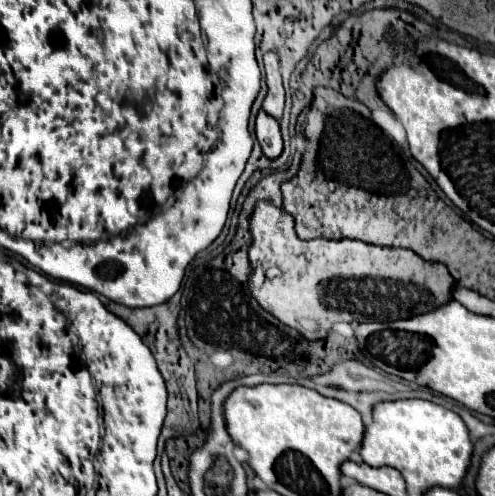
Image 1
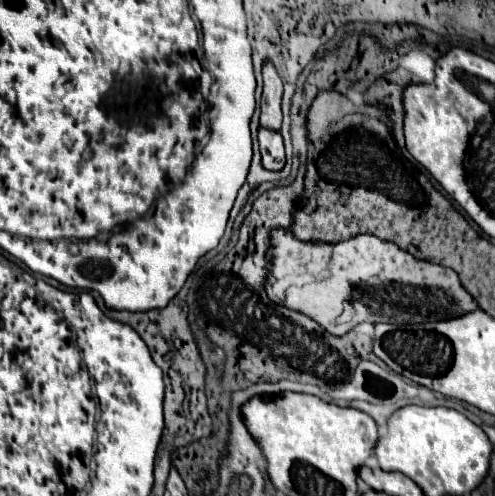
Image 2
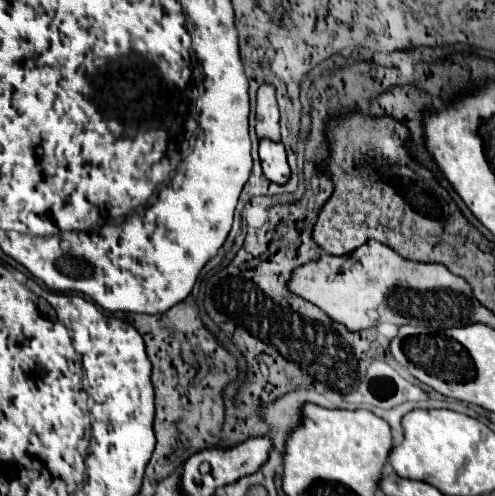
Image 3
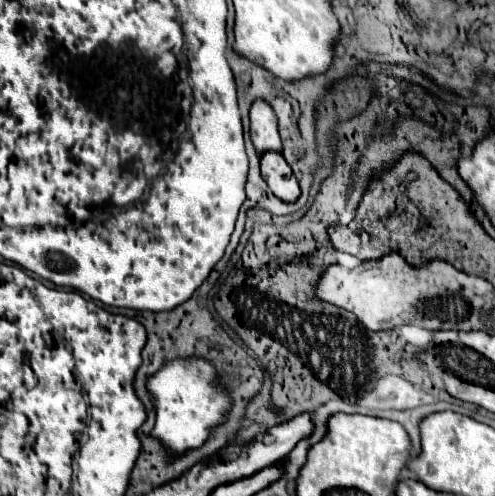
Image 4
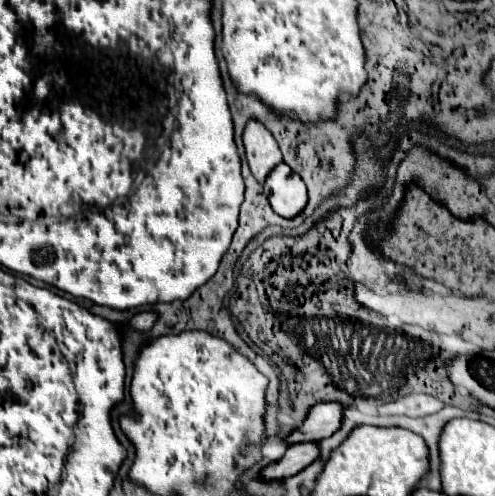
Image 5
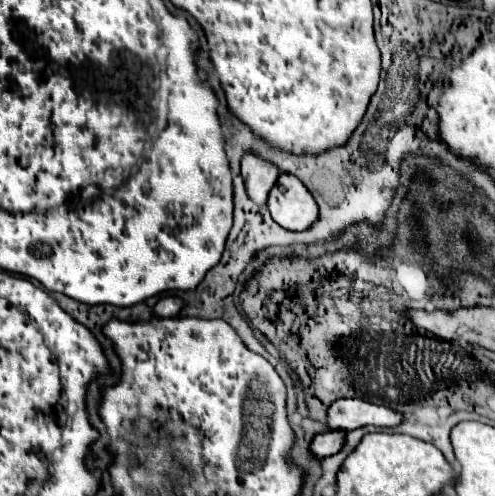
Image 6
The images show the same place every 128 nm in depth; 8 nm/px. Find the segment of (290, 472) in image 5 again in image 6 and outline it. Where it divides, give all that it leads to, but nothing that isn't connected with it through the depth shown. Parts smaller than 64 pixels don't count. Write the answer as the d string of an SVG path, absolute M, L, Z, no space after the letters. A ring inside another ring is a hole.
M324 432L314 436L314 440L310 442L310 452L316 458L326 458L336 454L342 448L344 442L344 432Z

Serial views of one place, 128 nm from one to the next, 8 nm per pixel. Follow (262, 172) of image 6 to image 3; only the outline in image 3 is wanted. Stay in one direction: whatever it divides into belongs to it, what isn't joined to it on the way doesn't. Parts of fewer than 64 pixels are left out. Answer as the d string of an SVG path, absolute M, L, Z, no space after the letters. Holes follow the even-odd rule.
M262 84L256 102L256 134L258 138L280 140L280 112L276 100L276 88Z

